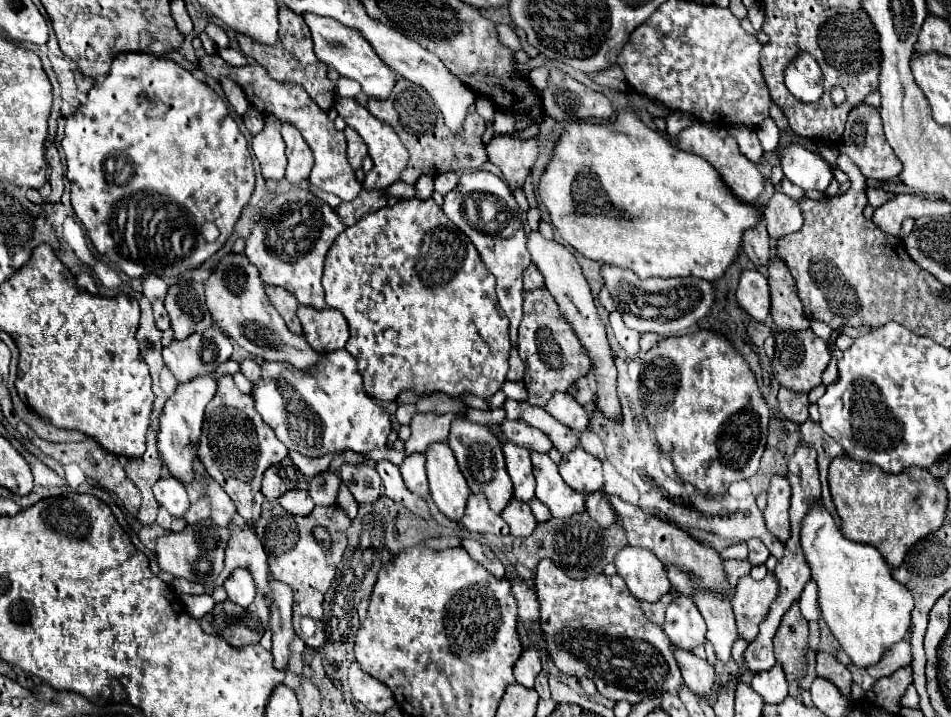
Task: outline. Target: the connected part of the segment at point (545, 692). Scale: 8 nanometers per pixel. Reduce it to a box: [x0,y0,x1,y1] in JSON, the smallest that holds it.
[535,671,551,699]

